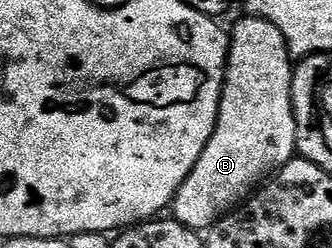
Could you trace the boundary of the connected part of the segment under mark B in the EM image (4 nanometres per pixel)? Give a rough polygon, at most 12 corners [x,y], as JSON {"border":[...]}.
{"border":[[229,32],[218,123],[173,218],[205,232],[295,158],[284,33]]}

